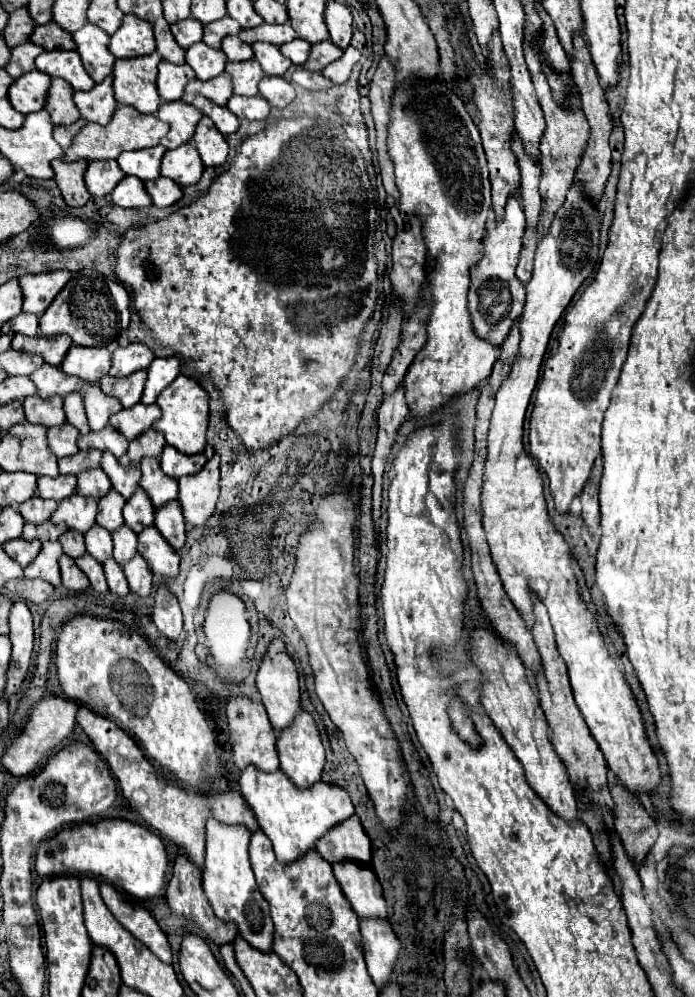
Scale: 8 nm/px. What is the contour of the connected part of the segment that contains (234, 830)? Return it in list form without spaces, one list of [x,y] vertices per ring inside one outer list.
[[[210,818],[206,822],[206,860],[202,868],[202,888],[220,920],[234,920],[244,940],[248,940],[254,948],[268,952],[272,950],[274,926],[268,904],[256,888],[254,872],[248,860],[248,842],[250,830],[244,826],[230,826]]]

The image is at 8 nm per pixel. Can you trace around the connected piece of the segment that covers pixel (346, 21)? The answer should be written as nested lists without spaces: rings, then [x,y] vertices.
[[[330,2],[326,6],[326,26],[330,30],[330,42],[344,50],[352,38],[352,14],[350,14],[350,10],[344,4]]]

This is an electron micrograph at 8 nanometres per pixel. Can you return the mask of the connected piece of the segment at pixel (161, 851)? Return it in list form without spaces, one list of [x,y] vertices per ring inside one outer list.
[[[110,818],[98,820],[96,824],[78,824],[64,828],[54,838],[44,840],[38,846],[34,868],[44,878],[64,876],[64,874],[90,874],[102,876],[112,886],[124,890],[134,898],[152,898],[166,888],[168,854],[158,834],[148,828],[134,824],[130,820]]]

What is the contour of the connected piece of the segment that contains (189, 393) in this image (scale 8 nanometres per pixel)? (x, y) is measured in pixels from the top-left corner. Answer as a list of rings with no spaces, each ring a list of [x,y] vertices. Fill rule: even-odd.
[[[180,374],[168,388],[162,390],[158,396],[158,406],[162,410],[162,418],[152,424],[152,428],[164,432],[166,442],[174,446],[178,452],[186,454],[200,454],[204,452],[206,444],[206,426],[208,426],[208,392],[200,388],[200,384],[194,378],[188,378]]]

